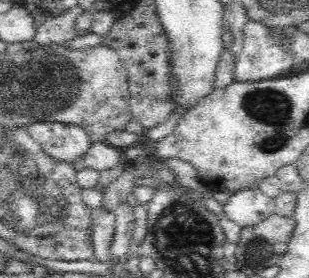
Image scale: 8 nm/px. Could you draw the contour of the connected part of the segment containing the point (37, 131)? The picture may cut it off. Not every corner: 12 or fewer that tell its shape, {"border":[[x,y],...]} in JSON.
{"border":[[30,123],[30,136],[57,161],[72,163],[92,144],[86,129]]}

